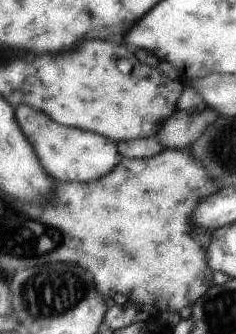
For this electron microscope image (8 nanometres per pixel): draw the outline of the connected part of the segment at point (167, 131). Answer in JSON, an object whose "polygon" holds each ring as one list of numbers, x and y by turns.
{"polygon":[[213,109,201,111,201,113,187,113,177,110,170,120,159,129,157,141,163,149,184,150,194,143,207,130,207,125,220,116]]}

